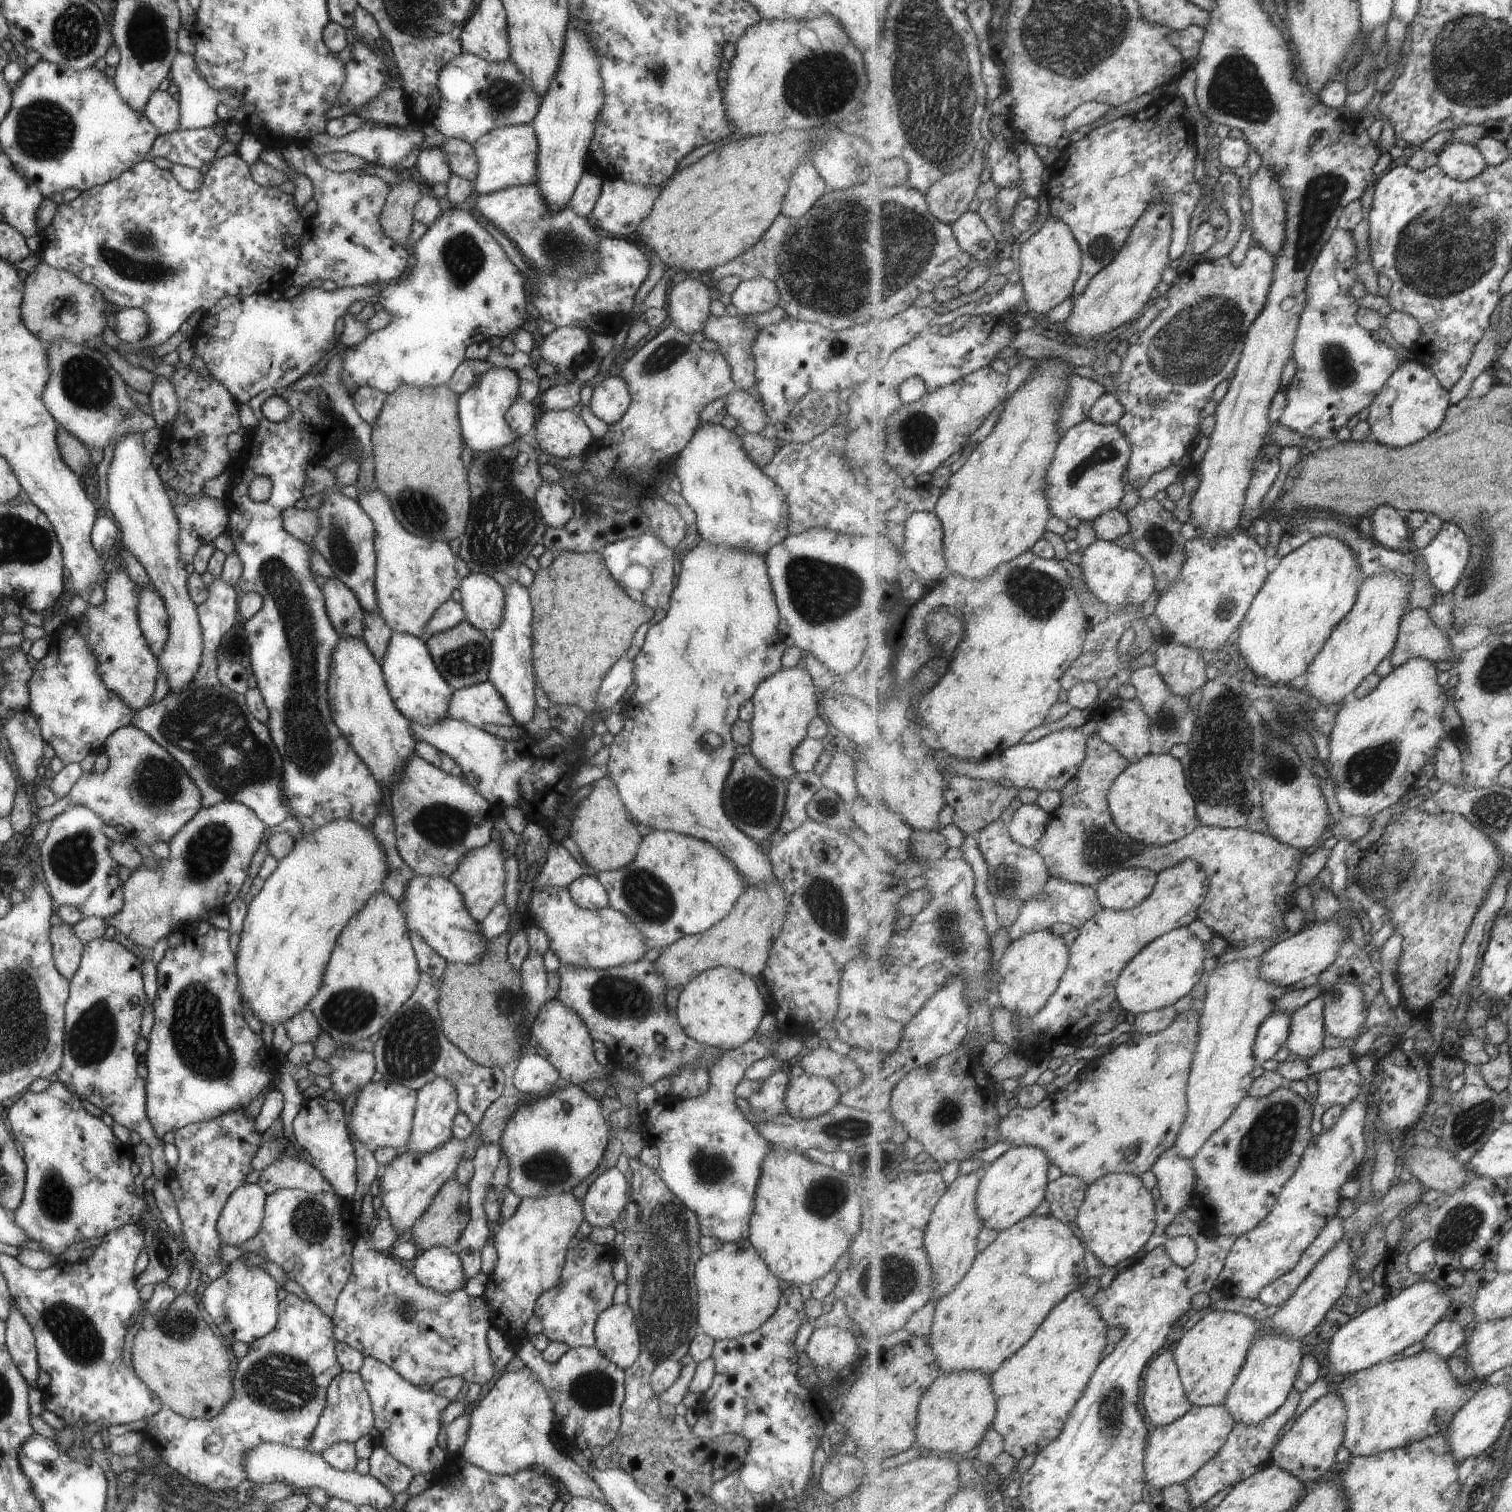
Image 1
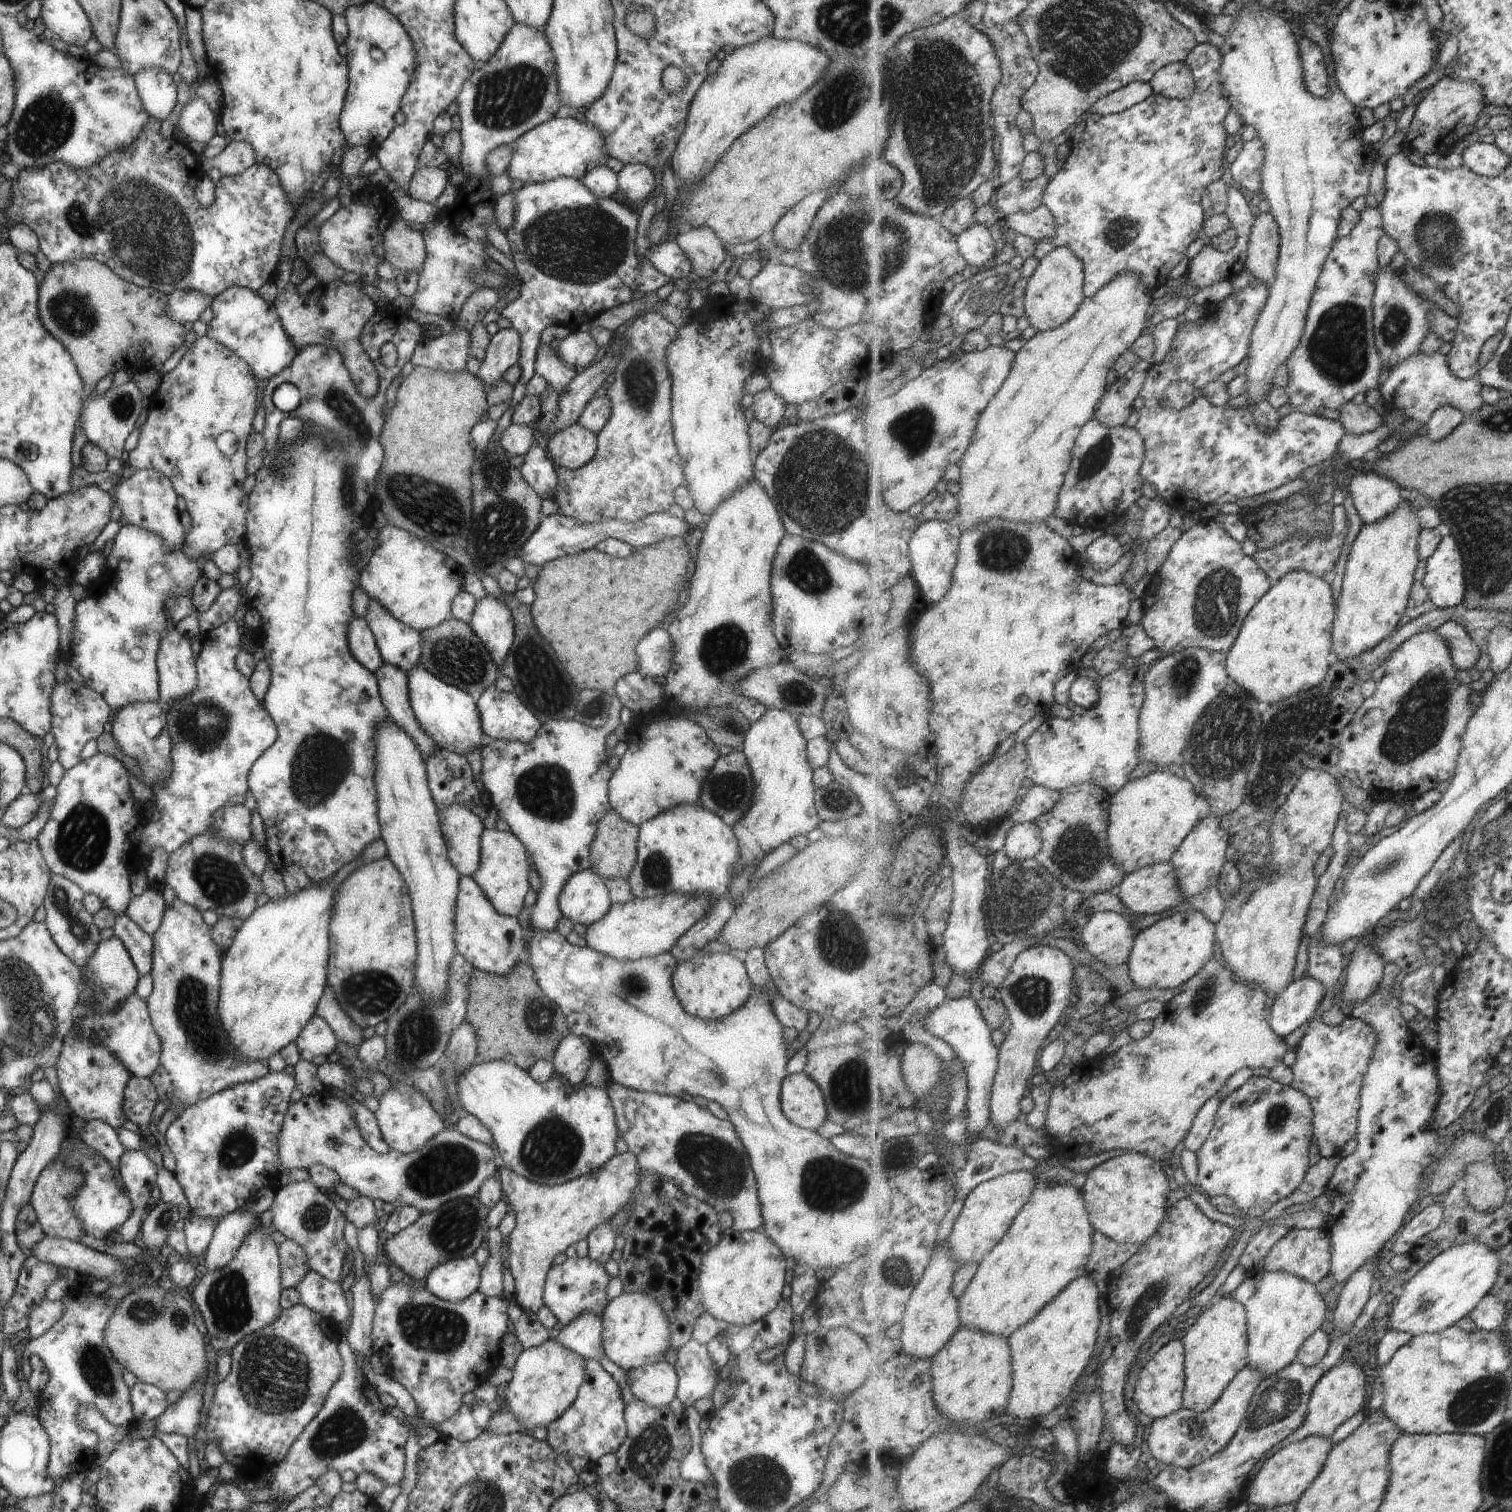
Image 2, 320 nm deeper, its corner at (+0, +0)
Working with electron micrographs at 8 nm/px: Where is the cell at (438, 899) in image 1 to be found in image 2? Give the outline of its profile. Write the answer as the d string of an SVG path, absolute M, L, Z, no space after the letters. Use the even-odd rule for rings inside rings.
M460 875L458 878L455 900L453 938L456 952L475 969L506 975L522 959L525 951L521 936L523 929L517 919L499 914L470 875Z

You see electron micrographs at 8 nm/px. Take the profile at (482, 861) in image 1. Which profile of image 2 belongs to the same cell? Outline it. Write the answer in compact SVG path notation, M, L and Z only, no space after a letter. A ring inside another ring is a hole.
M484 829L480 834L480 861L470 877L479 885L492 907L502 915L515 917L523 907L523 898L529 890L527 861L523 843L511 831Z

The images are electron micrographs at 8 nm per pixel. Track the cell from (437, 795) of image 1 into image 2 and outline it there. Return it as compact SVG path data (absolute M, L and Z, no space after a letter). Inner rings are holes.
M458 803L442 808L437 814L449 862L460 875L472 875L480 861L482 819Z

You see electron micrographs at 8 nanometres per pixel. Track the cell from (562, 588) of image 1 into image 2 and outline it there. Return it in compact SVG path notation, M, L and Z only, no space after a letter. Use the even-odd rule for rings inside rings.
M669 537L634 548L623 558L612 557L593 548L542 564L535 582L530 585L534 590L534 601L528 607L529 616L579 690L608 692L613 690L621 676L638 670L636 644L651 629L664 625L680 603L688 579L685 575L687 562L689 551L685 541L682 537Z

